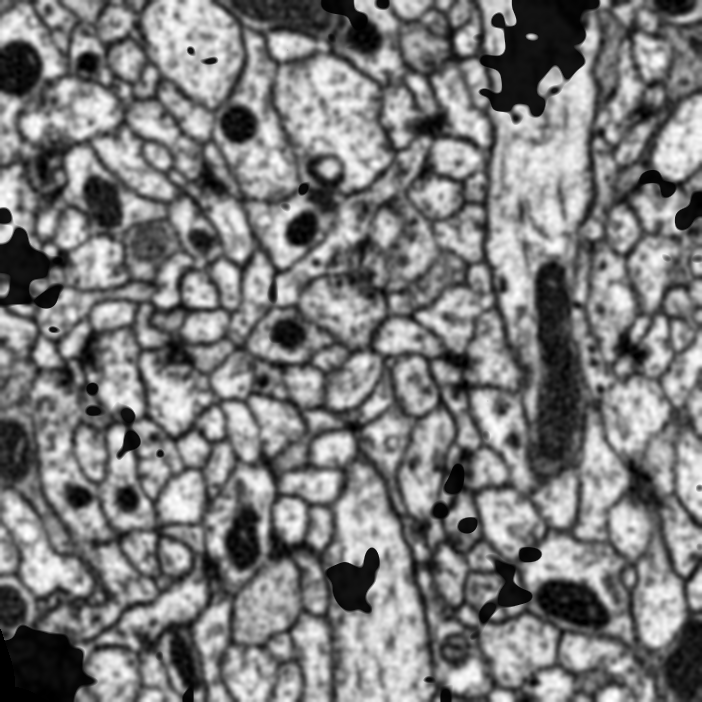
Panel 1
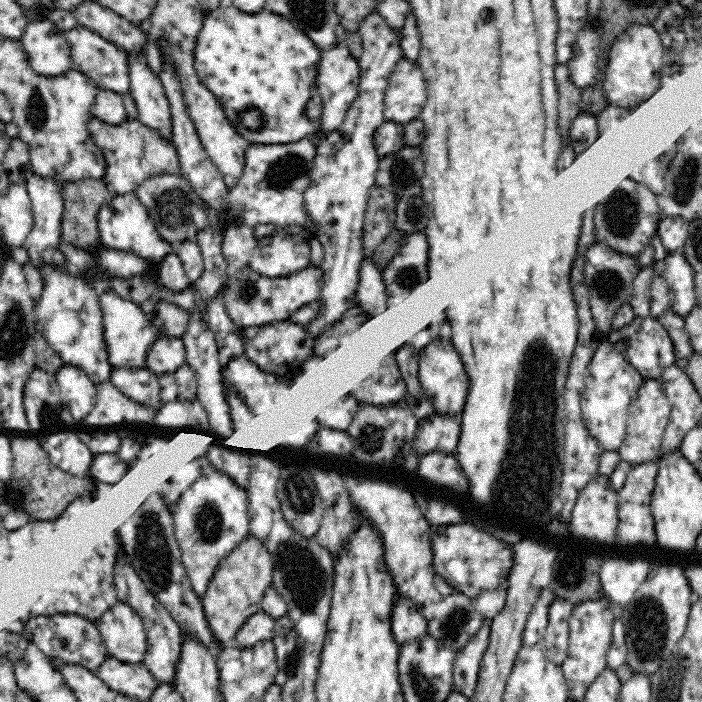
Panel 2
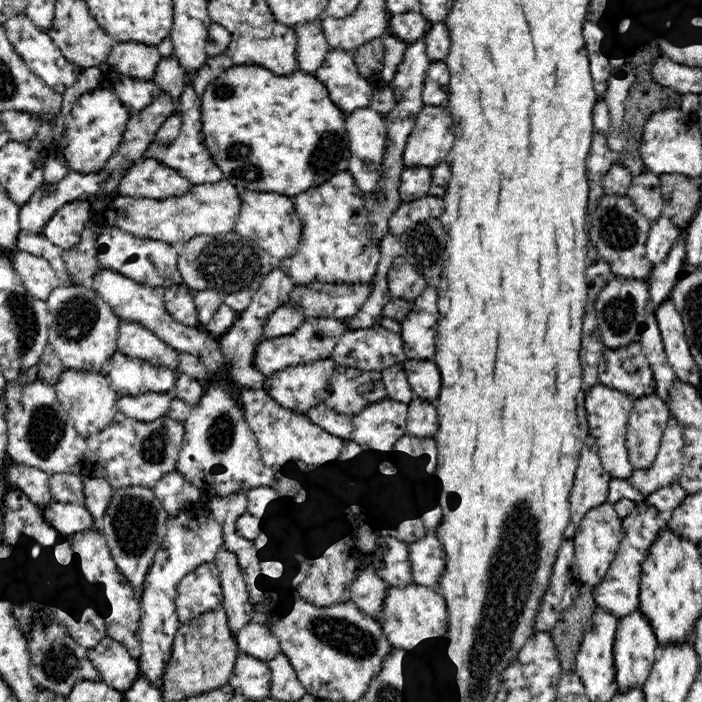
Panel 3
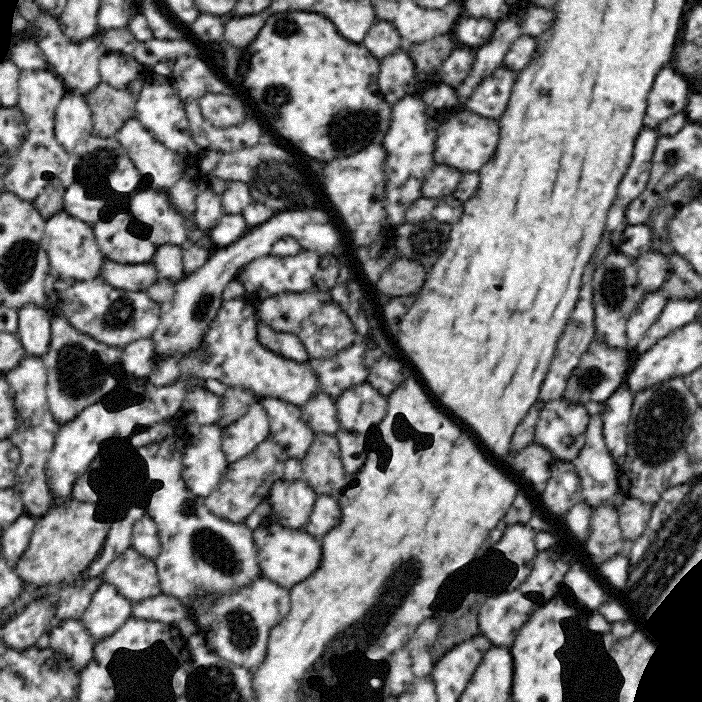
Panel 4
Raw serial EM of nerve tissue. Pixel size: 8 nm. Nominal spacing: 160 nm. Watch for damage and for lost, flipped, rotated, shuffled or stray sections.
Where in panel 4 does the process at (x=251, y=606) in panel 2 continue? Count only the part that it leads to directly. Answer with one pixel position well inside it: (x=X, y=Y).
(x=65, y=540)

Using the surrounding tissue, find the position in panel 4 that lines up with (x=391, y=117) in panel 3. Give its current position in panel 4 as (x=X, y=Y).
(x=442, y=116)

